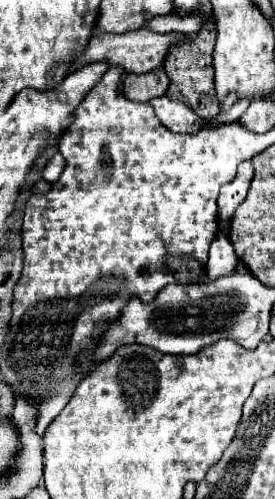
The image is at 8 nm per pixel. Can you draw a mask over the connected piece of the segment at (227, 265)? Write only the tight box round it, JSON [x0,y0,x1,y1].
[206,233,238,281]

